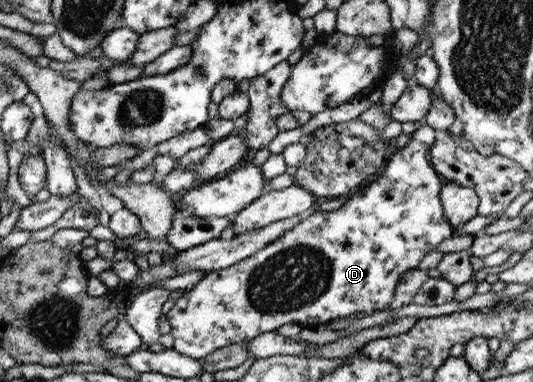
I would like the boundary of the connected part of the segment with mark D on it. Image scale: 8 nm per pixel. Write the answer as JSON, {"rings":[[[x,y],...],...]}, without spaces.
{"rings":[[[422,122],[421,126],[410,133],[409,136],[411,136],[410,141],[406,143],[403,148],[400,148],[388,157],[381,175],[366,187],[355,191],[351,197],[341,203],[341,206],[336,210],[323,211],[314,208],[313,214],[305,217],[289,230],[283,231],[280,237],[270,240],[270,243],[268,243],[266,247],[260,249],[260,251],[256,251],[254,255],[250,255],[250,257],[244,258],[242,261],[234,263],[234,265],[226,267],[222,271],[217,270],[205,273],[203,279],[194,285],[194,287],[186,292],[184,291],[166,314],[170,325],[170,335],[173,337],[173,346],[170,349],[182,352],[182,355],[190,356],[192,359],[202,360],[205,355],[212,353],[215,349],[226,347],[226,345],[230,345],[230,343],[238,343],[238,341],[242,341],[242,339],[252,339],[252,337],[262,332],[275,331],[280,326],[287,323],[297,323],[302,326],[314,326],[316,324],[325,325],[326,323],[332,323],[333,320],[351,316],[354,313],[370,316],[373,312],[382,312],[385,307],[388,307],[388,304],[392,302],[392,296],[394,296],[394,290],[396,290],[396,284],[398,284],[400,276],[406,274],[406,271],[417,268],[420,259],[429,253],[432,248],[436,247],[436,244],[446,238],[450,238],[454,231],[451,225],[446,221],[439,198],[439,191],[444,185],[444,182],[434,169],[432,169],[427,158],[429,147],[433,144],[437,133]]]}

